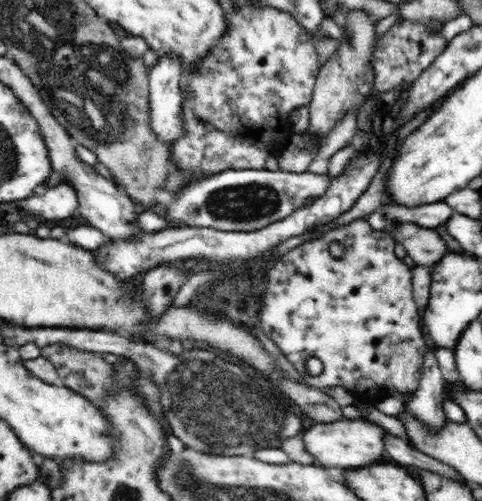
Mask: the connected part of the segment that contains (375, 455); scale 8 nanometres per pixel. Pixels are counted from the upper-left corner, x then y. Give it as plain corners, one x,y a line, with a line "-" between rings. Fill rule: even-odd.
367,419
339,420
335,424
315,424
303,434
305,450
325,468
359,468
365,464
379,462
383,450
384,434
387,430

